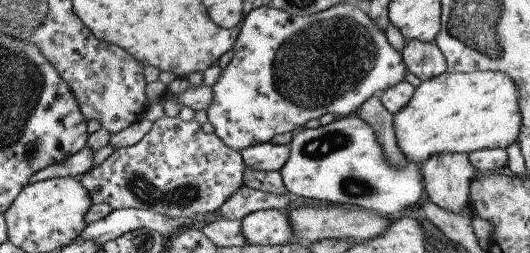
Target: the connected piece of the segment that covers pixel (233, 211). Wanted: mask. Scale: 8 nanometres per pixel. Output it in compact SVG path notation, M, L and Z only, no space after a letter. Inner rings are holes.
M240 185L232 196L229 196L219 208L220 216L226 220L239 221L243 216L254 211L266 209L285 212L290 198L263 193L246 185Z

